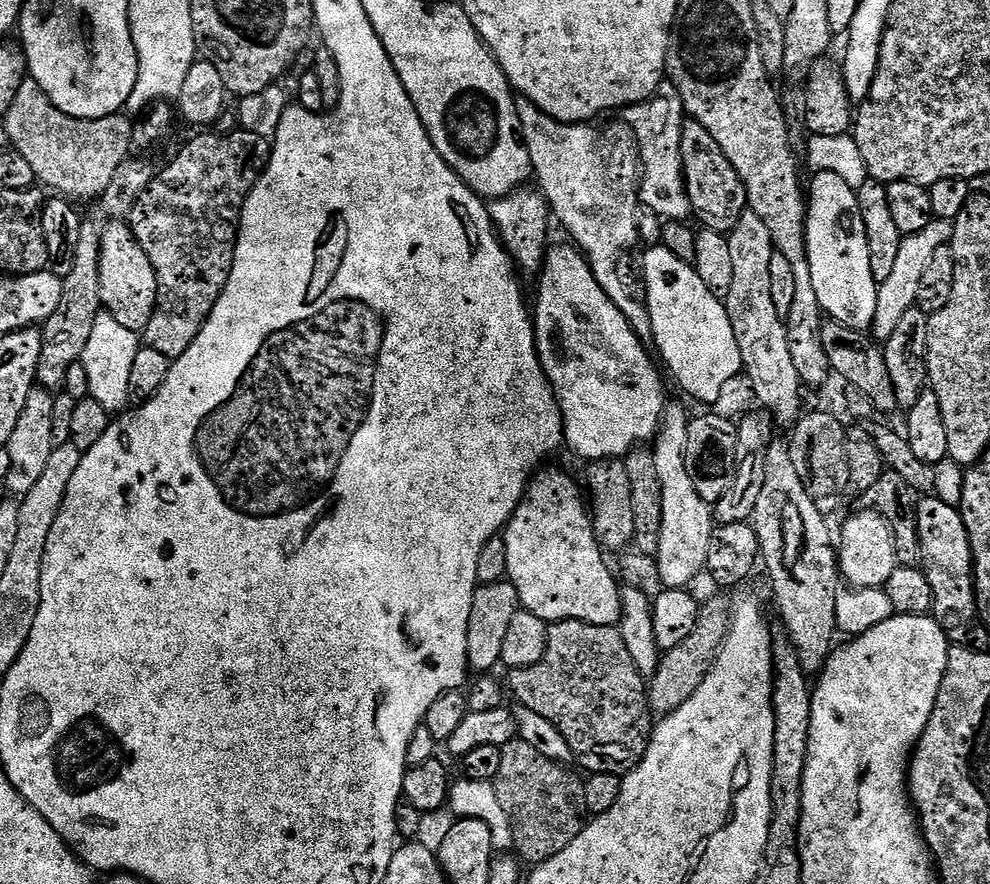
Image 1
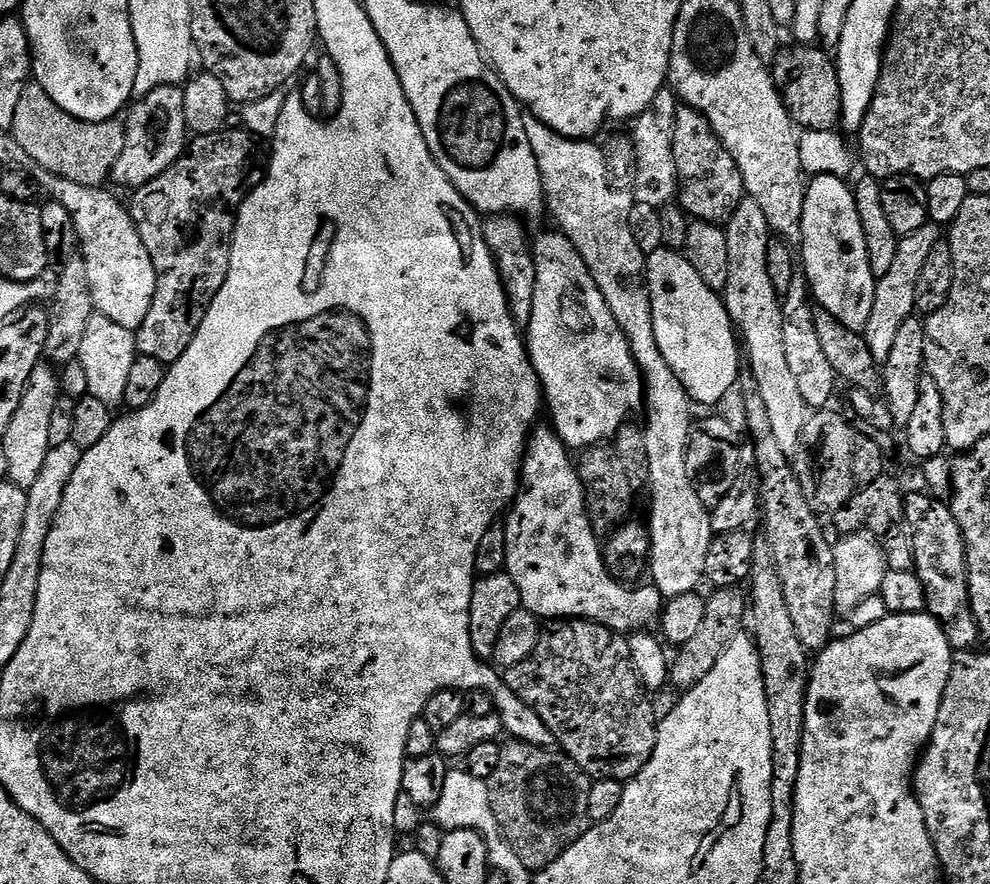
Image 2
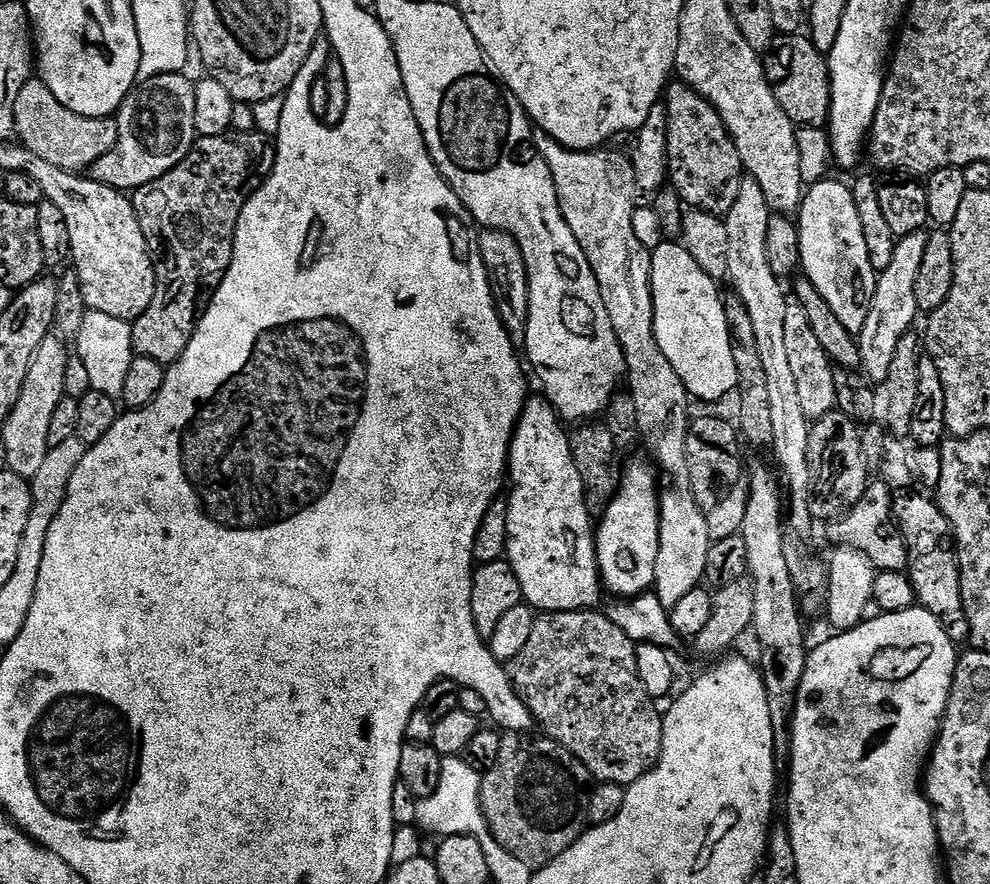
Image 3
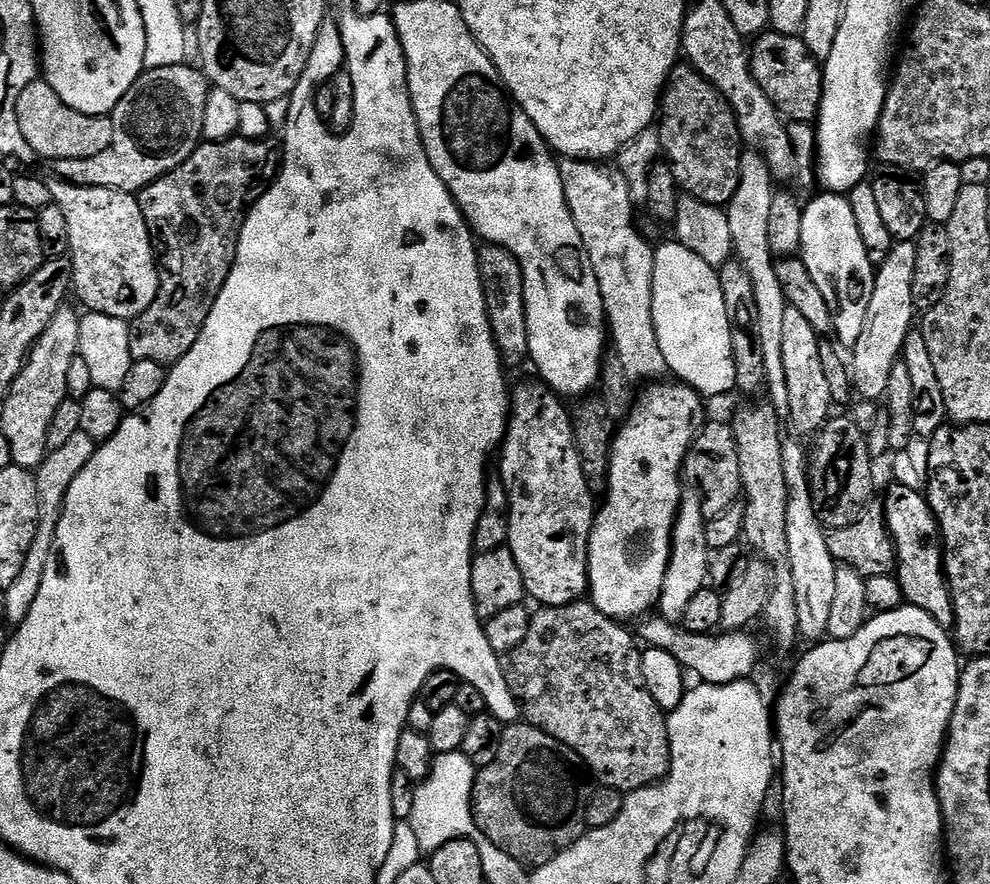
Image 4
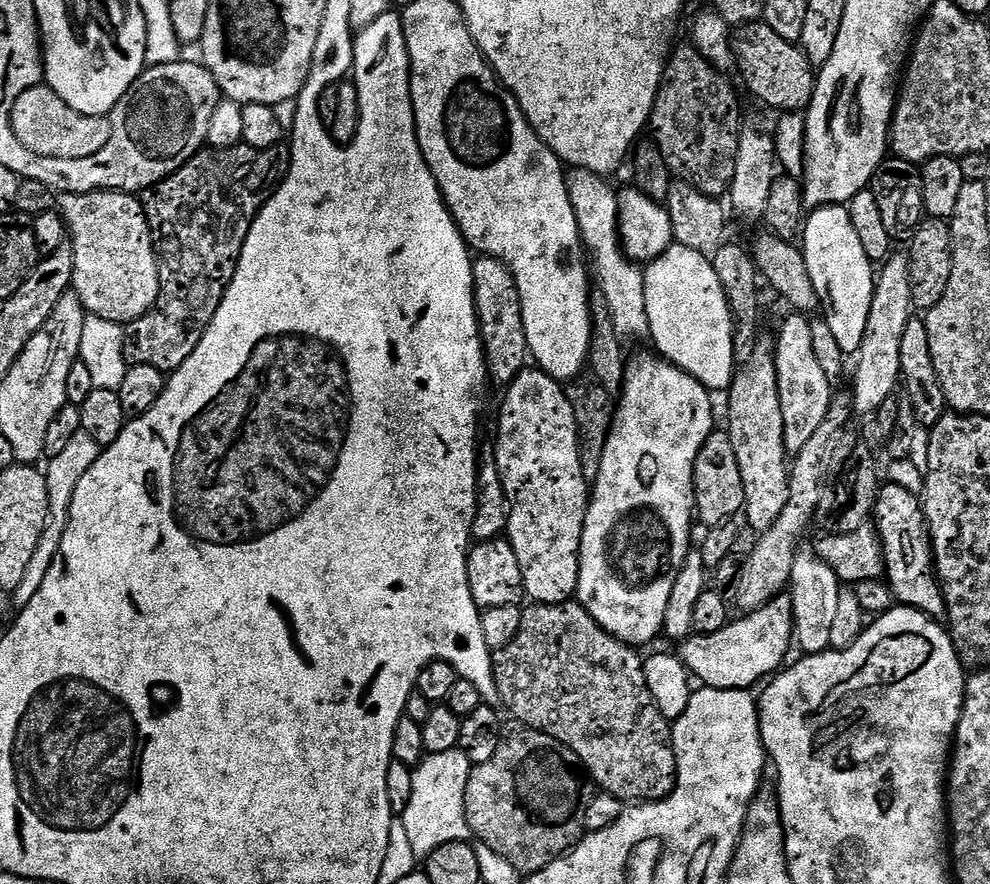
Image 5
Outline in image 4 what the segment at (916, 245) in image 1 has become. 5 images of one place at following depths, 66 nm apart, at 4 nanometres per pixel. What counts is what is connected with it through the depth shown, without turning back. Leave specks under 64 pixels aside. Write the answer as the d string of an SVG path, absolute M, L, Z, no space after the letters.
M901 240L893 243L890 254L886 254L886 262L875 269L876 281L870 310L866 310L866 326L862 326L862 338L858 338L850 350L852 384L856 387L857 397L876 402L888 395L890 370L894 370L901 359L906 338L914 328L912 319L918 316L914 306L914 265L917 258L915 243Z

